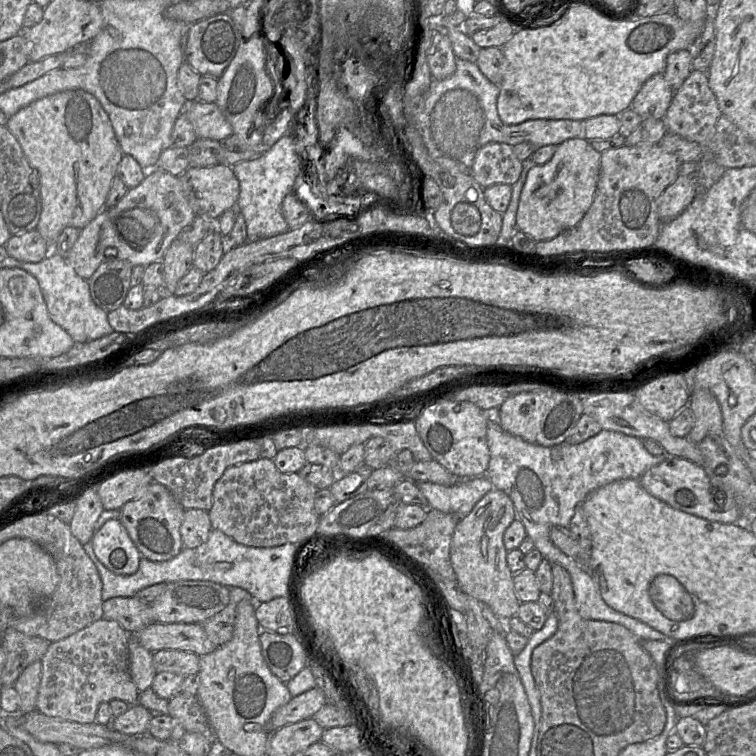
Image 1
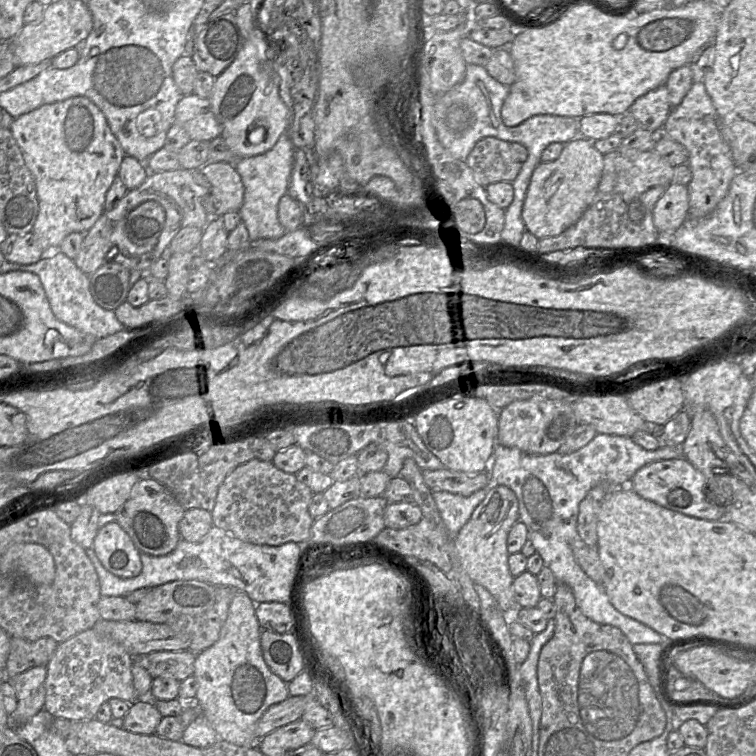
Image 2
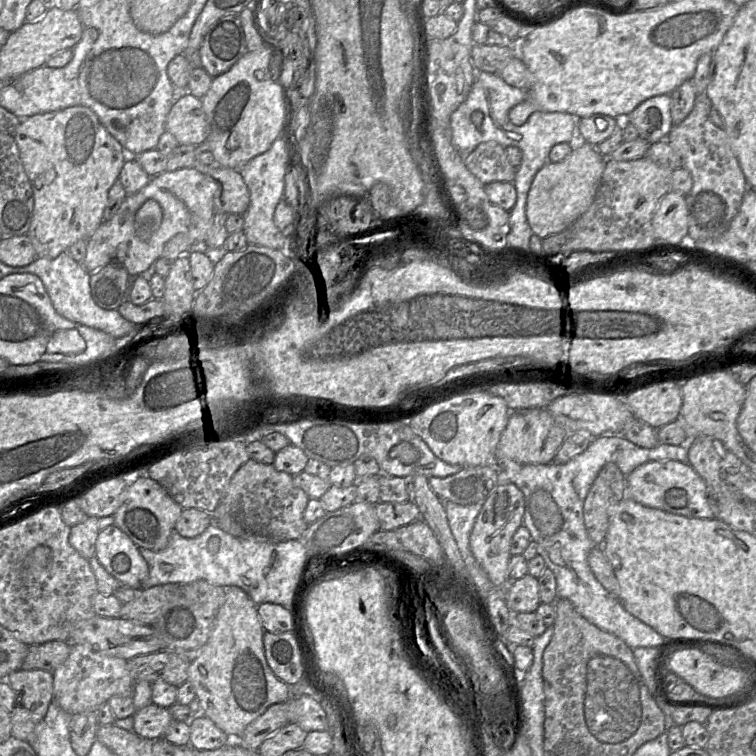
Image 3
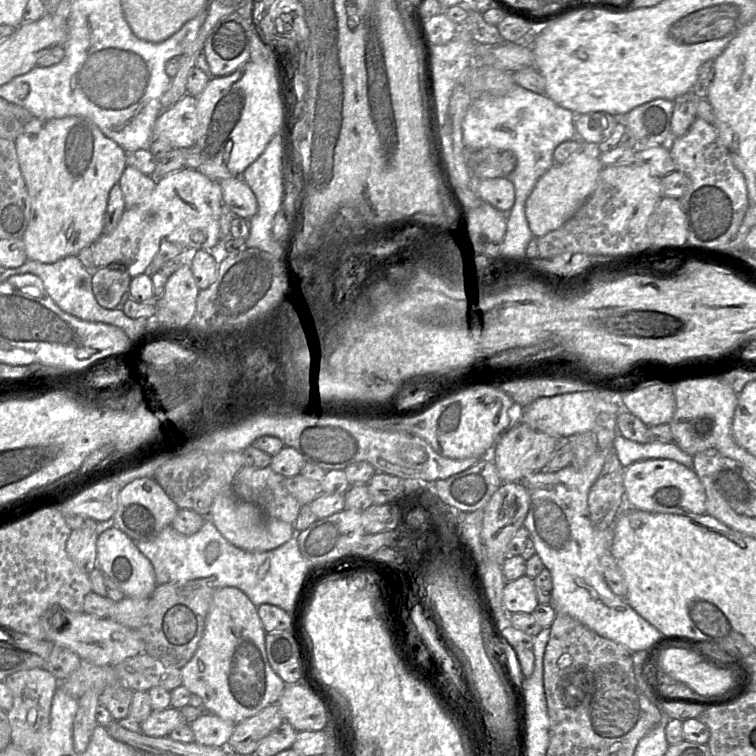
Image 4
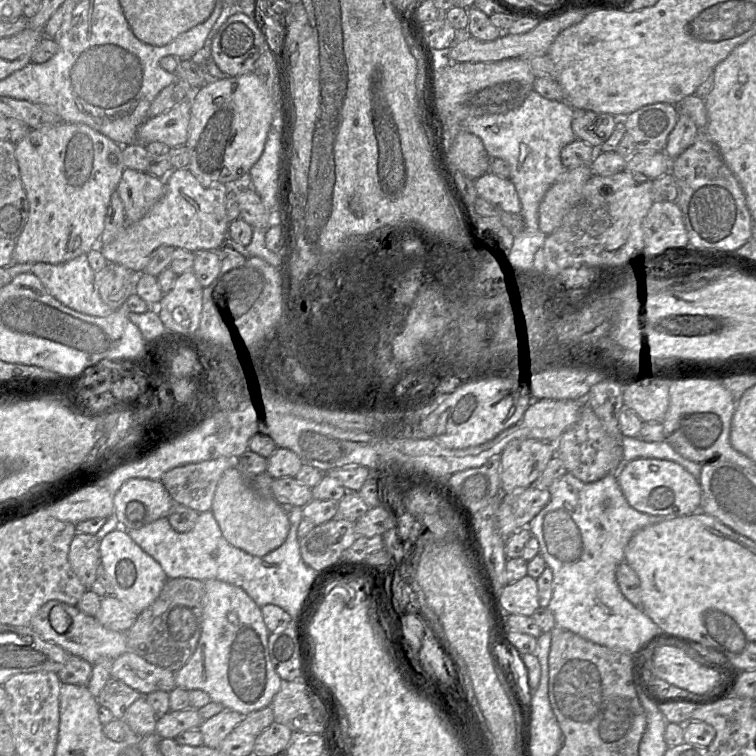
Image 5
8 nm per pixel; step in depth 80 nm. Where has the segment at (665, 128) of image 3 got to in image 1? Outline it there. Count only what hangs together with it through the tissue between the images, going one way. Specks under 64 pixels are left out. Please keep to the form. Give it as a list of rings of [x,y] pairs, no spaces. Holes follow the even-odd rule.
[[[657,73],[644,82],[630,108],[643,120],[663,119],[672,102],[673,95],[673,89],[665,79],[664,73]]]

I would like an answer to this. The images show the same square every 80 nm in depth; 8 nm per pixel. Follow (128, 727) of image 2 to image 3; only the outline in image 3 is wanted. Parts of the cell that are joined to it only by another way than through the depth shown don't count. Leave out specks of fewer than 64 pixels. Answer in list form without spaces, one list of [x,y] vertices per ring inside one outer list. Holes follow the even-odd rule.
[[[153,703],[135,710],[133,717],[133,732],[144,738],[162,738],[169,724],[175,720],[168,708]]]

